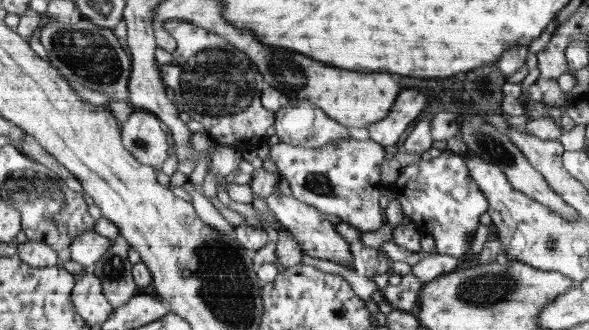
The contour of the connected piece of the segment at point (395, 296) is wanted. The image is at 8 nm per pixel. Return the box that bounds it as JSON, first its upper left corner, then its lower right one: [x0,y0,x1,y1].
[382,271,422,312]

